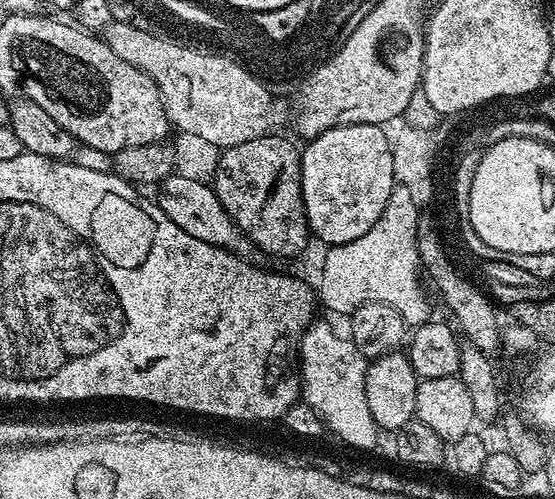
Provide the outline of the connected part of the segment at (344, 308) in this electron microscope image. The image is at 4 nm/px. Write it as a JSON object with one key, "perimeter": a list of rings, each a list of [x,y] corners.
{"perimeter":[[[396,184],[389,203],[385,203],[385,211],[381,211],[381,219],[365,235],[326,250],[319,269],[318,304],[331,313],[349,315],[365,303],[389,303],[408,327],[432,320],[433,313],[415,282],[415,272],[418,274],[421,269],[415,242],[419,213],[420,206],[413,203],[409,191]]]}

